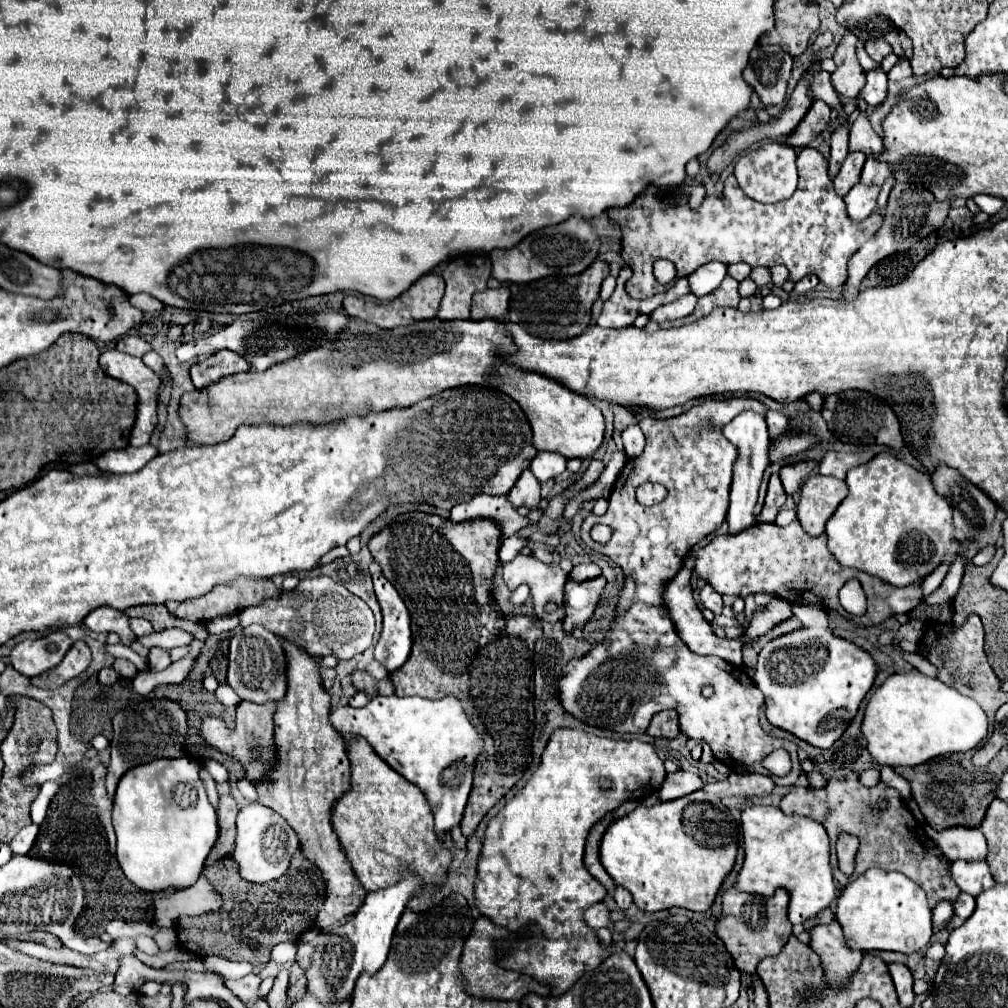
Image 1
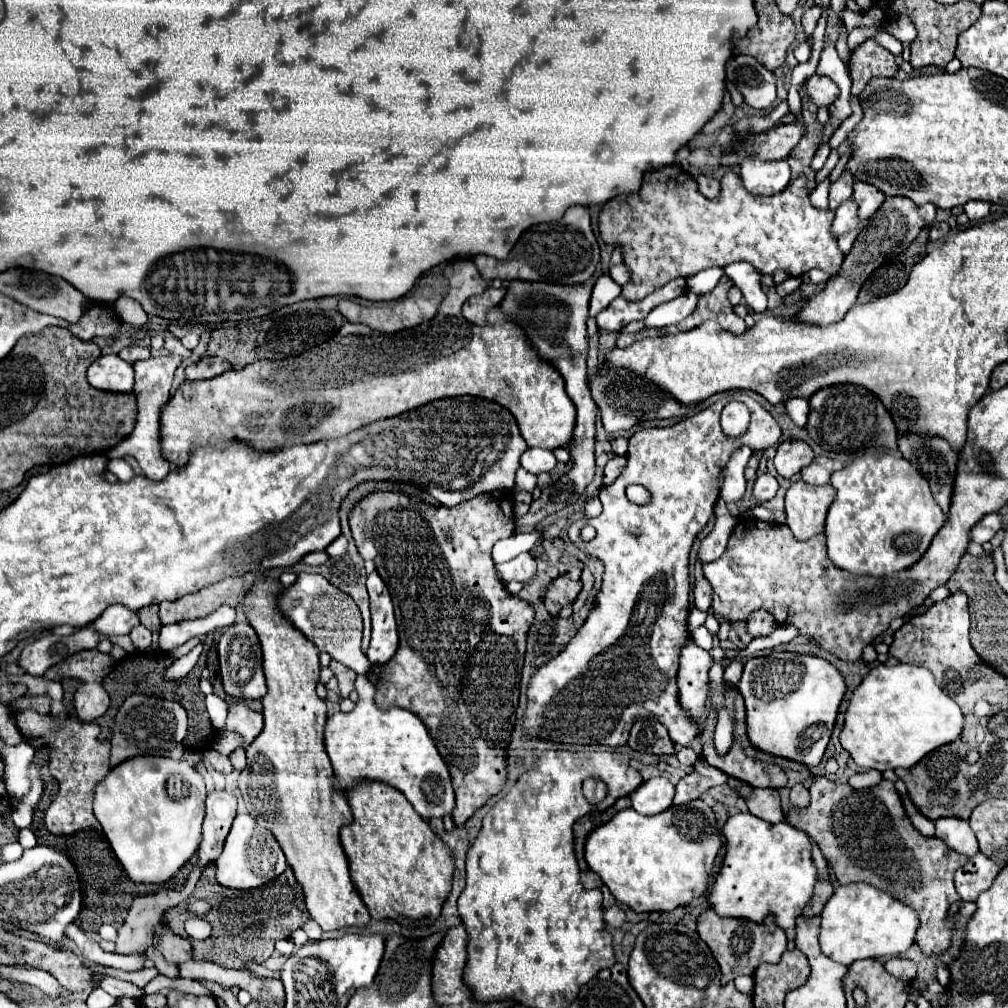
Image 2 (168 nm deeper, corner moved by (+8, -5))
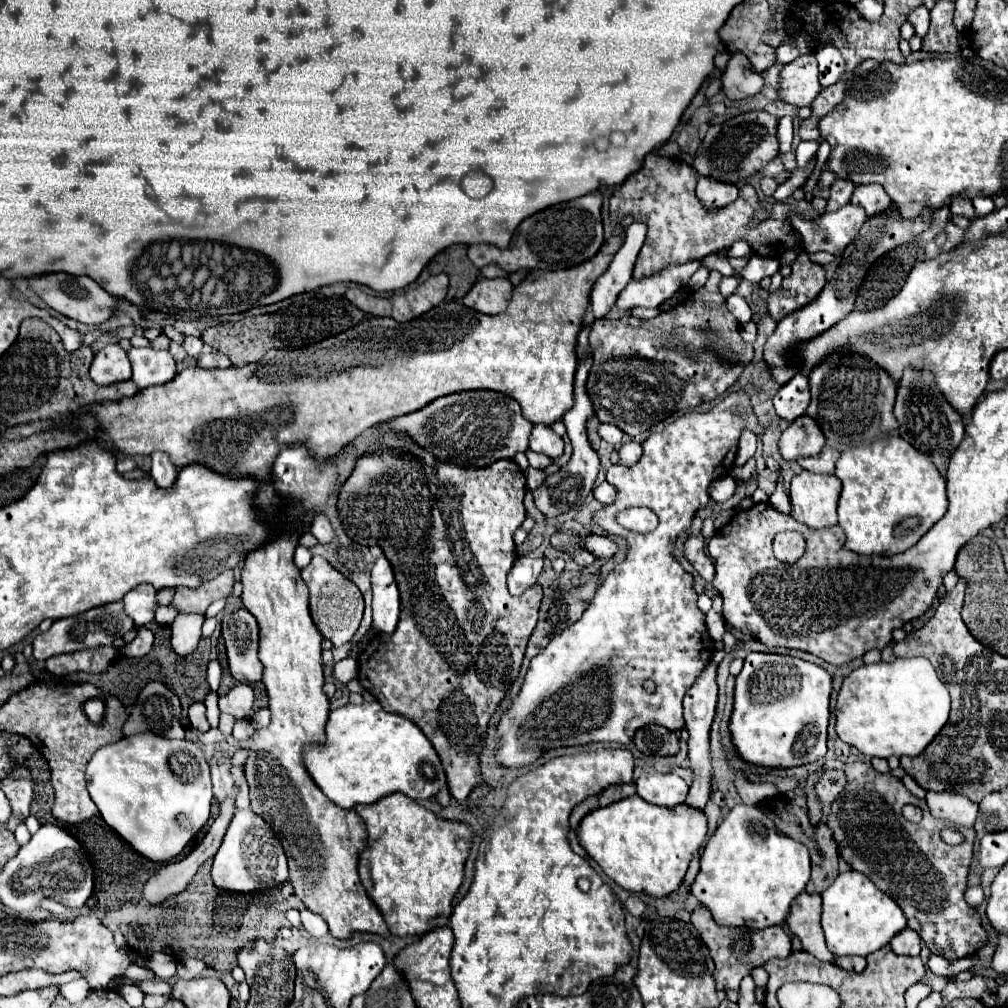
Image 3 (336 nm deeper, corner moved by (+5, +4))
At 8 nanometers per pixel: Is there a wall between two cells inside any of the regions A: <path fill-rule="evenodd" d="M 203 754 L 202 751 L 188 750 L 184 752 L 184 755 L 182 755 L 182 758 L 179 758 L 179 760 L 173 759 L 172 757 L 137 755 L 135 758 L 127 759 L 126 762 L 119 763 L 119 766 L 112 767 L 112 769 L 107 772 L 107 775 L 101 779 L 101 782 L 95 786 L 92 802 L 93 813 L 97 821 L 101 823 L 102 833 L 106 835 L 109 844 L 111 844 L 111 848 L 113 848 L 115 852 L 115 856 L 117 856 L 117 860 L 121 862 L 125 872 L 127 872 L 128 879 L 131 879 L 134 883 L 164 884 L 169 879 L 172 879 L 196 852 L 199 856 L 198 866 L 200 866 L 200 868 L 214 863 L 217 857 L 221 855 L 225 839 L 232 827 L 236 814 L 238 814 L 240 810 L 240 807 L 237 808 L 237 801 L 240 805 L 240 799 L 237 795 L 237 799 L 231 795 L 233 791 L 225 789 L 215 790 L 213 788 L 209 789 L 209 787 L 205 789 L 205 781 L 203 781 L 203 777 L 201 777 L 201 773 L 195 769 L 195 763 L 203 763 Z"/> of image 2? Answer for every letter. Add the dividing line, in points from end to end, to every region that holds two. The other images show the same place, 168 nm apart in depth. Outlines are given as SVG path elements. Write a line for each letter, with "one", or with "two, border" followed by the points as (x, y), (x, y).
A: two, border (209, 789), (205, 797), (205, 813), (201, 825), (201, 839), (196, 851)

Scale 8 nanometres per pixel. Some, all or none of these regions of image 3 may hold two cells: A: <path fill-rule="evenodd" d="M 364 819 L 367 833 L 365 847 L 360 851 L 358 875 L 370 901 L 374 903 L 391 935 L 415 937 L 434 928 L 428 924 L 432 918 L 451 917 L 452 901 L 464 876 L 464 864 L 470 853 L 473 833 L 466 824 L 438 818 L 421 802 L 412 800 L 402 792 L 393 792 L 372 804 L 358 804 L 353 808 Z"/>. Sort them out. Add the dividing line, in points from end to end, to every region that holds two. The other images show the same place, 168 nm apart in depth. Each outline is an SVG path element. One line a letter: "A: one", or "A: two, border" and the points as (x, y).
A: one

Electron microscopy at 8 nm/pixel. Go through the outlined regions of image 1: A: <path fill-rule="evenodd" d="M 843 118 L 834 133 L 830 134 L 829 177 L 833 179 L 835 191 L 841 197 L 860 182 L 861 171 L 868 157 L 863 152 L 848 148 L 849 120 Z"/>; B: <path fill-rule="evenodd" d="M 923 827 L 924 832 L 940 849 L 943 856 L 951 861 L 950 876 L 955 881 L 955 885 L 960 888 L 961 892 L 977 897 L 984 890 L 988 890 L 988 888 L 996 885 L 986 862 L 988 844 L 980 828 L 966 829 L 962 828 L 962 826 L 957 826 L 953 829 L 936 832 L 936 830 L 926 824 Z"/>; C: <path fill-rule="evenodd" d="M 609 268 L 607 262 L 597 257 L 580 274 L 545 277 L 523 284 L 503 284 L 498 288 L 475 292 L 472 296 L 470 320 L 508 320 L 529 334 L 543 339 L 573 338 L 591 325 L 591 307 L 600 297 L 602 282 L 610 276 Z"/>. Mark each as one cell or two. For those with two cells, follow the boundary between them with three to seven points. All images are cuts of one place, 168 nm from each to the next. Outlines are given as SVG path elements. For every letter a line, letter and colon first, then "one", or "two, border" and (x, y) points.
A: two, border (849, 150), (839, 164), (839, 169), (834, 179)
B: two, border (985, 861), (958, 859), (951, 863)
C: two, border (509, 284), (509, 302), (507, 319)

